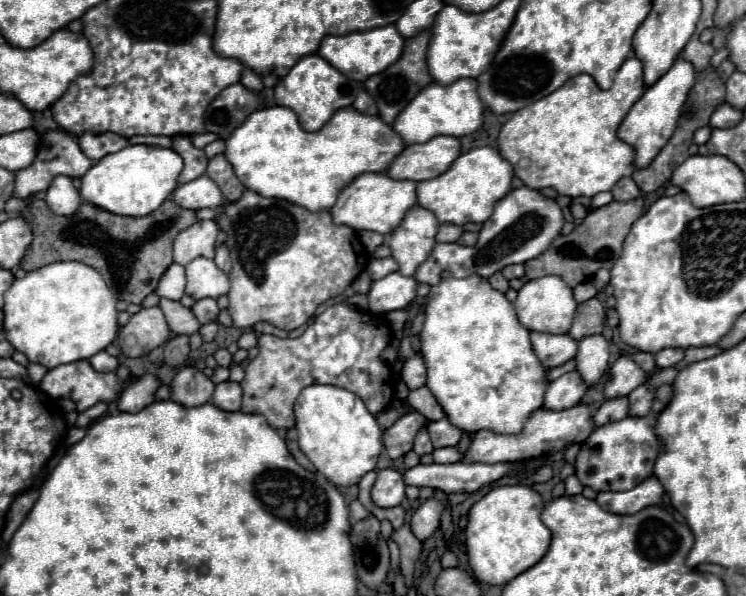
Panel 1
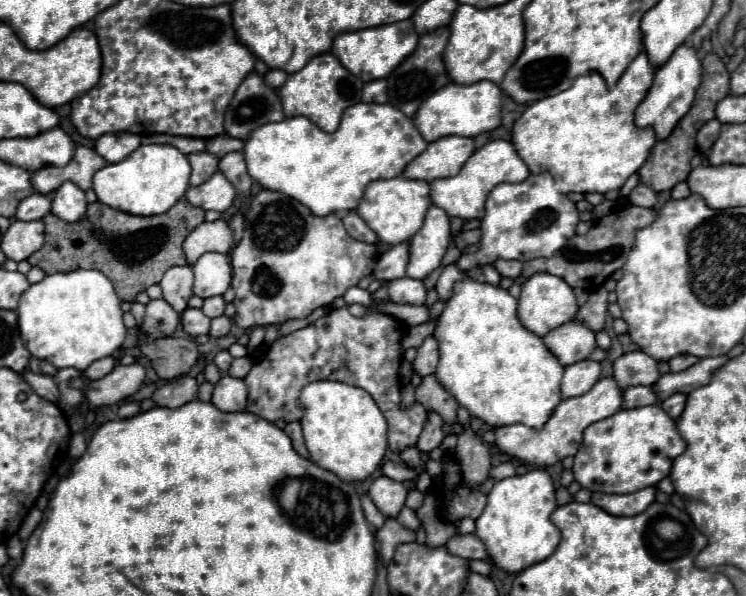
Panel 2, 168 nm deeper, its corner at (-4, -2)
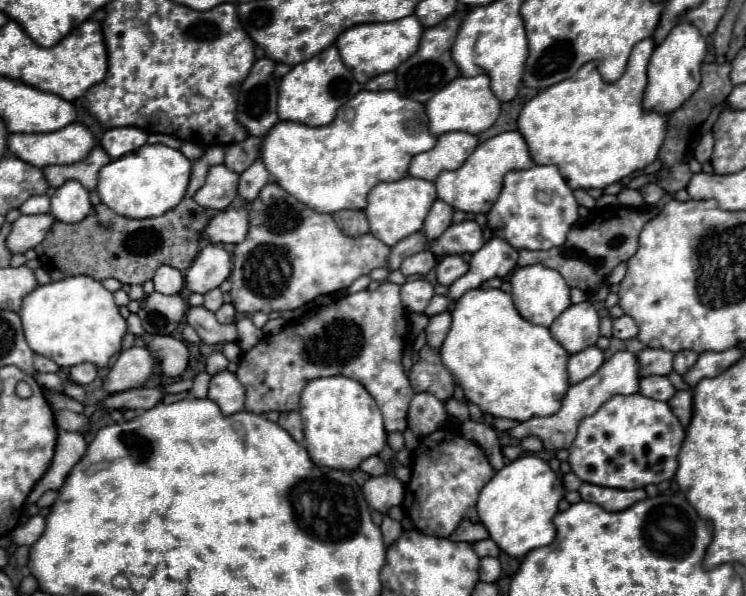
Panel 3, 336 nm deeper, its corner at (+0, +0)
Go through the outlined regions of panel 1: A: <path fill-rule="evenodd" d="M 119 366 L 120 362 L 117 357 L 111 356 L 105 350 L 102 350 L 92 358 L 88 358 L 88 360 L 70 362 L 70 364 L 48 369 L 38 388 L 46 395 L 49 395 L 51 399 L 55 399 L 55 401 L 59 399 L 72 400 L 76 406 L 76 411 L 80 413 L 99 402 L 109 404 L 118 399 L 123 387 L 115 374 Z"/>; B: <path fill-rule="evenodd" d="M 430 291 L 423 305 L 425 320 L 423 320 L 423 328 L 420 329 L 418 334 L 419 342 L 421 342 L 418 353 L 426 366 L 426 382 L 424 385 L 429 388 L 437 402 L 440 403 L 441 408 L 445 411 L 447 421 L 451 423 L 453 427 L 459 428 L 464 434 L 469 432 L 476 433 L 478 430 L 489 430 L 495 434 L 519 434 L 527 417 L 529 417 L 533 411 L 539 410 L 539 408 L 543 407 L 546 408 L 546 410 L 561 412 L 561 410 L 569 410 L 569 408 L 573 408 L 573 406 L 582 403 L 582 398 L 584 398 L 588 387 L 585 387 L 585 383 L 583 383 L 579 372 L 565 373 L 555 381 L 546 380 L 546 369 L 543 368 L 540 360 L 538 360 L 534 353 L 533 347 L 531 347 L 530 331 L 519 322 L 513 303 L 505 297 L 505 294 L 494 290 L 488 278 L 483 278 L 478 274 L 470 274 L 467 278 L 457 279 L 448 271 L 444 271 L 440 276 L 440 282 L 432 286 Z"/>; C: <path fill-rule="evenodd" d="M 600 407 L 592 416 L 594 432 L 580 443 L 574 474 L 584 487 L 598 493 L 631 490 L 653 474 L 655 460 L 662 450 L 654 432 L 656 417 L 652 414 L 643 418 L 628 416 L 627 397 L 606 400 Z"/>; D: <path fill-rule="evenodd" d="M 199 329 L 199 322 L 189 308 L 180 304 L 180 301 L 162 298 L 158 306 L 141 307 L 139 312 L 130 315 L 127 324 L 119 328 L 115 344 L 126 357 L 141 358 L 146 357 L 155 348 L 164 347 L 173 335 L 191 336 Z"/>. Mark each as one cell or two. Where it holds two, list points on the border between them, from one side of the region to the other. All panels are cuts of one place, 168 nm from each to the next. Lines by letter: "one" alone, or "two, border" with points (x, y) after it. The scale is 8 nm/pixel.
A: two, border (88, 359), (97, 371), (112, 371), (114, 373)
B: two, border (550, 381), (543, 394), (542, 406)
C: two, border (627, 415), (620, 420), (609, 421), (594, 429)
D: two, border (158, 305), (164, 315), (164, 320), (173, 334)

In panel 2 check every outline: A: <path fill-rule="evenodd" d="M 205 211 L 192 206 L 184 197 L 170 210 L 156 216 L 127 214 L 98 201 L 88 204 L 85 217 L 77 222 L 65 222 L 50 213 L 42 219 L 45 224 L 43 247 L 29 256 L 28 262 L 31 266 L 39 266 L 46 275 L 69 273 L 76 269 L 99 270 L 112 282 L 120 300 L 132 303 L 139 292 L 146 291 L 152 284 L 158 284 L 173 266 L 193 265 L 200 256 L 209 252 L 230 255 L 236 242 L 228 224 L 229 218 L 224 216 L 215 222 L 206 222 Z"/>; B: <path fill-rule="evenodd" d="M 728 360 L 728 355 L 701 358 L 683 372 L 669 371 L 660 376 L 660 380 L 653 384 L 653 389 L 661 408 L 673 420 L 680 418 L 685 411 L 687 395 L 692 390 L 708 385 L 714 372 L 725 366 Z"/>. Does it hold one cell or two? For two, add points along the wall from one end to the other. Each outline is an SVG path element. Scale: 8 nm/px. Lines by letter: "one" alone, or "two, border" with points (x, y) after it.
A: two, border (205, 221), (198, 225), (184, 239), (181, 245), (188, 264)
B: two, border (686, 395), (676, 392), (659, 402)

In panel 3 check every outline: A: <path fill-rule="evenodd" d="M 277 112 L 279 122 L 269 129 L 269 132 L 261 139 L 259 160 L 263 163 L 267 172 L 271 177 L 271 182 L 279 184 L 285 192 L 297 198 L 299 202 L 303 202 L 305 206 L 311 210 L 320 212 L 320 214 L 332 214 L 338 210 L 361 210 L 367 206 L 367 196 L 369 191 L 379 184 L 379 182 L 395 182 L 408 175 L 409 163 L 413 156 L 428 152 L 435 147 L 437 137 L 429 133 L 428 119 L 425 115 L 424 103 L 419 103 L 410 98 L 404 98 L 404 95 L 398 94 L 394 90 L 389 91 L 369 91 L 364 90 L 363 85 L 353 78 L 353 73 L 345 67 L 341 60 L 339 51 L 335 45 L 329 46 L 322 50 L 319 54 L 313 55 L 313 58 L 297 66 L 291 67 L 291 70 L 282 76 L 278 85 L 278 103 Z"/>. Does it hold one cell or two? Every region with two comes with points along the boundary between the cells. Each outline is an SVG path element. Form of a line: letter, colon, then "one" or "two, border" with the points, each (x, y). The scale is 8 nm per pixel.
A: two, border (363, 88), (324, 125), (312, 126), (292, 120), (279, 121)

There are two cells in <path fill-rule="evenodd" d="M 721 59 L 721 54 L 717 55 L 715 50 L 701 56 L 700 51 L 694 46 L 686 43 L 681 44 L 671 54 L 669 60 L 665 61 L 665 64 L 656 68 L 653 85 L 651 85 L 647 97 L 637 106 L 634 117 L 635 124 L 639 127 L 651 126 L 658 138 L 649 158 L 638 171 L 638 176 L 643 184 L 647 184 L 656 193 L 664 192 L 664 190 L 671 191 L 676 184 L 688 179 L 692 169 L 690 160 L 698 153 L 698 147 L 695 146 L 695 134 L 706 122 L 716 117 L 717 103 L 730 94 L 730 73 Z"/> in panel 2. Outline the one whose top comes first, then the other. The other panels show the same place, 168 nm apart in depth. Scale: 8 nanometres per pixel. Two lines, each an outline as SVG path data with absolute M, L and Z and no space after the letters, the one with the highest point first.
M686 43L677 47L665 64L654 72L653 85L635 112L635 124L639 127L651 126L658 140L664 140L672 132L679 120L689 112L695 101L697 89L702 81L702 56L694 46Z
M715 50L702 56L702 81L689 112L679 120L669 136L655 143L649 158L638 171L640 181L647 184L656 193L664 192L664 190L671 191L676 184L688 179L692 169L690 160L698 153L698 147L695 146L695 134L706 122L716 117L717 103L730 94L730 73L721 59L721 54L717 55Z

